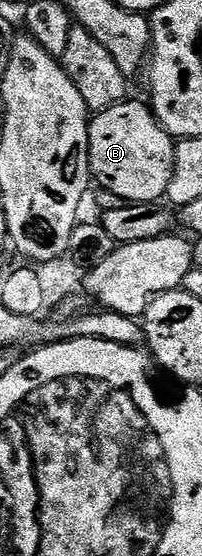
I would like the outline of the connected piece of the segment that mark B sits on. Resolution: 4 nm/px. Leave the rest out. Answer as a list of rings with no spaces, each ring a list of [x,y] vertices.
[[[134,99],[119,102],[108,109],[96,112],[89,124],[89,155],[91,156],[92,178],[102,188],[113,191],[113,195],[121,195],[128,203],[155,203],[166,194],[169,179],[173,179],[175,166],[175,146],[170,133],[161,127],[161,123],[151,112],[150,104]]]

